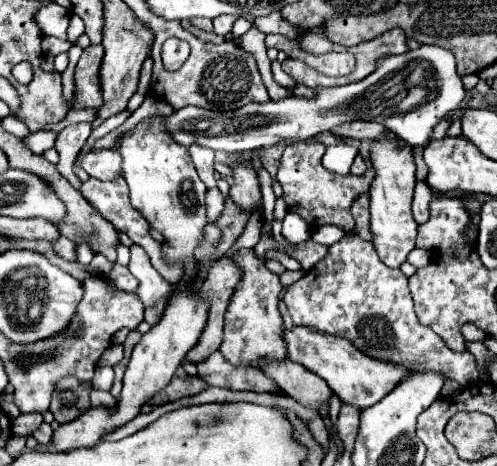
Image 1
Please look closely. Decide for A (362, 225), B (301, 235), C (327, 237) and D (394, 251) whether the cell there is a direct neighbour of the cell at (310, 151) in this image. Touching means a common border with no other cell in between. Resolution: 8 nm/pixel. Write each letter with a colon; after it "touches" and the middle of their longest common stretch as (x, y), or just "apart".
A: touches (351, 211)
B: touches (301, 218)
C: touches (330, 224)
D: touches (372, 180)

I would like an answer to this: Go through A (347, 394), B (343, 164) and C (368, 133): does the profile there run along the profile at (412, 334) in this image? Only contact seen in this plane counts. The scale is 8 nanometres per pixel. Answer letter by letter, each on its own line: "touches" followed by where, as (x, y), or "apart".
A: touches (355, 346)
B: apart
C: apart

